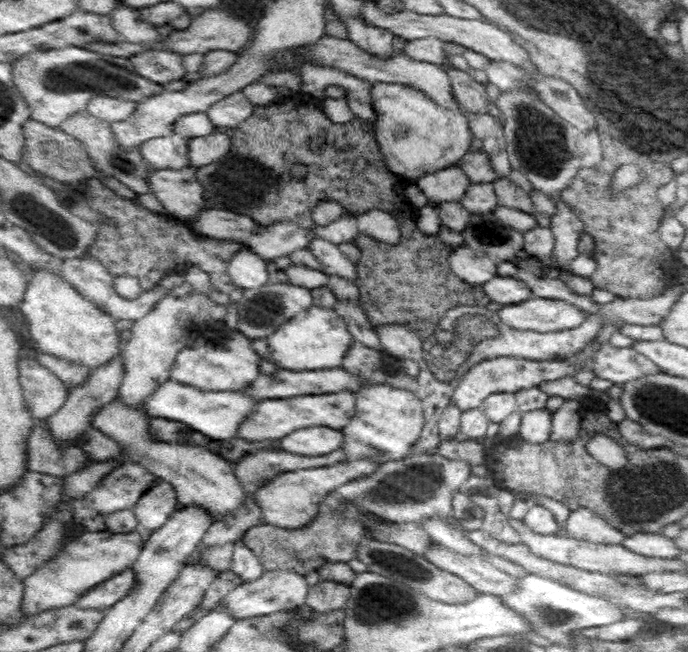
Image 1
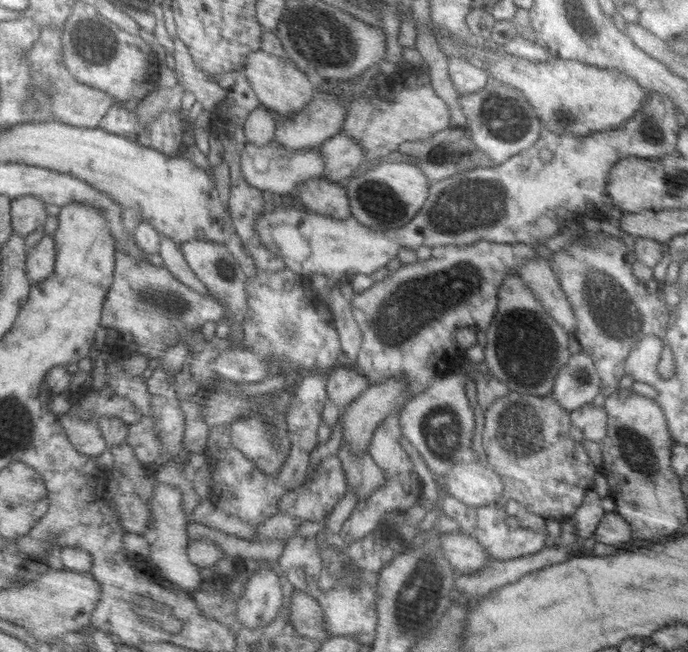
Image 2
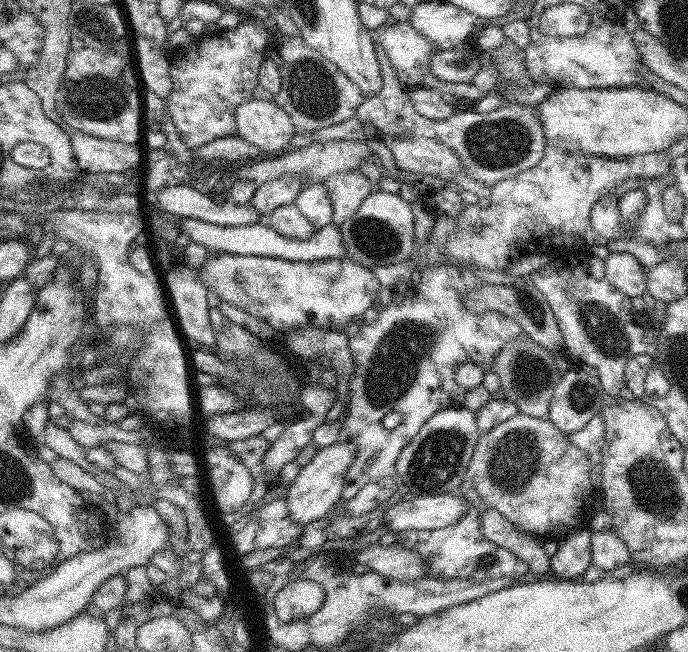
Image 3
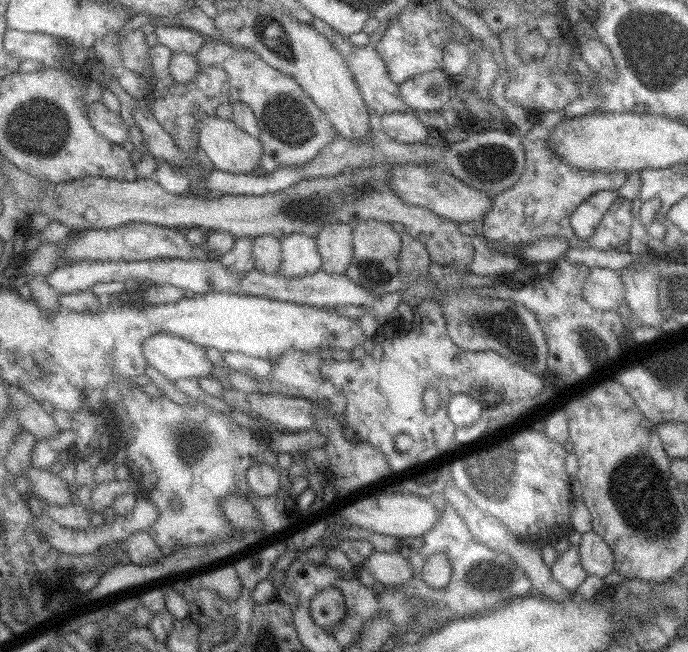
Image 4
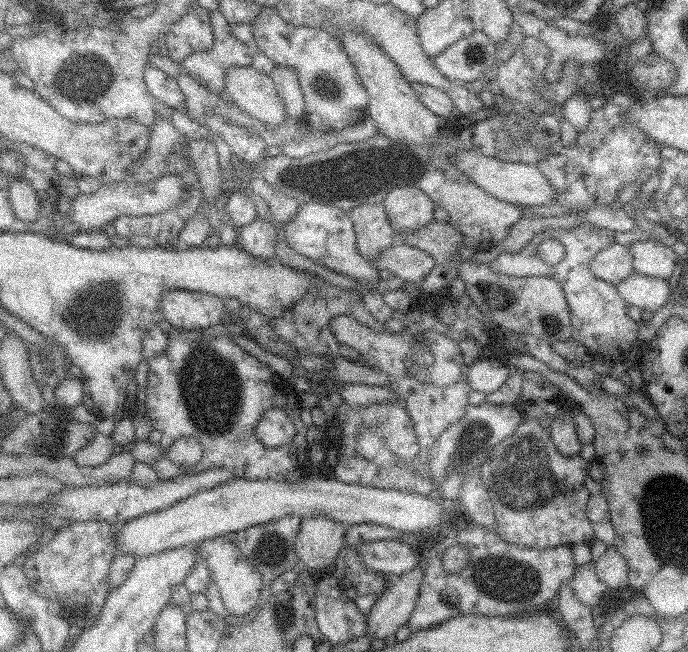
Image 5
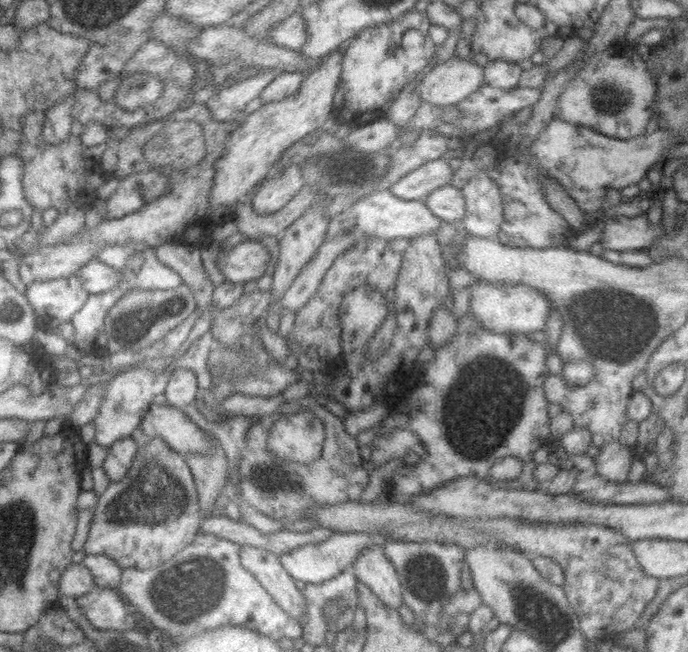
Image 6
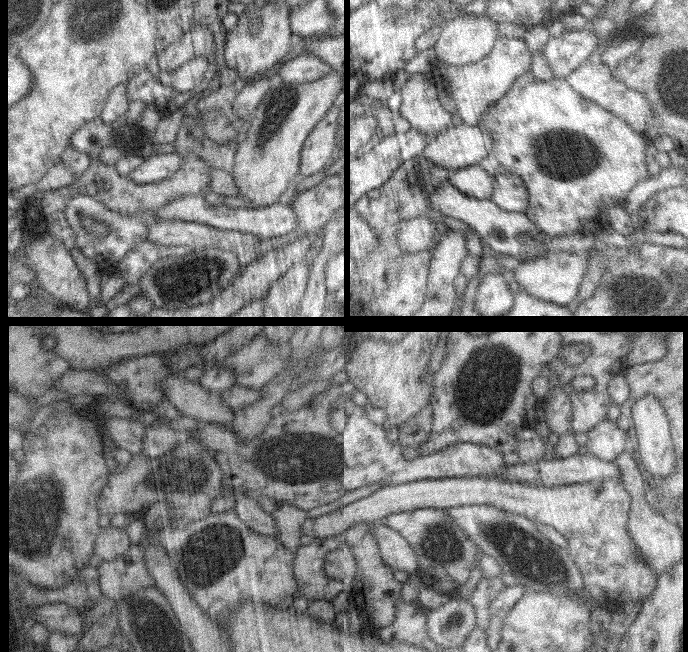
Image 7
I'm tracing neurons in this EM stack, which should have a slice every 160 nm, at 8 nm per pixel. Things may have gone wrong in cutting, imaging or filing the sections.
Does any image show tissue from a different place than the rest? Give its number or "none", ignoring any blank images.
1

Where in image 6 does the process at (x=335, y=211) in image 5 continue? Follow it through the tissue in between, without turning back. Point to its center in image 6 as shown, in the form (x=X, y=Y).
(x=378, y=215)

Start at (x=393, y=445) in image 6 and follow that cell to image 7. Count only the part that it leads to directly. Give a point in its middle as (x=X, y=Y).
(x=395, y=379)

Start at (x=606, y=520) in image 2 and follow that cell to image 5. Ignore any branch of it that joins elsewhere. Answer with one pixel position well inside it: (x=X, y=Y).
(x=611, y=568)

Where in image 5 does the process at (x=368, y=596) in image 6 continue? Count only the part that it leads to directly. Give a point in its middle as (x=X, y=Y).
(x=267, y=643)

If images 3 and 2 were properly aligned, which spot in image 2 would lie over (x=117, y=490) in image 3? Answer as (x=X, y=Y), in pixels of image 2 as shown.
(x=122, y=449)

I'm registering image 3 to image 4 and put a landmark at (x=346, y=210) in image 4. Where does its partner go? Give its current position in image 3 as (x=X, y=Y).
(x=362, y=176)

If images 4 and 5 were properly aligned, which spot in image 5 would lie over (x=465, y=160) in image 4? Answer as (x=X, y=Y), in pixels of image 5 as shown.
(x=501, y=136)

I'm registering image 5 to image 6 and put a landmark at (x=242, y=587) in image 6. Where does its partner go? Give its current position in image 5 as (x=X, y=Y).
(x=450, y=583)

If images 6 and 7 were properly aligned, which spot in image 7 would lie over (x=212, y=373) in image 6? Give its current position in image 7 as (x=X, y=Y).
(x=267, y=360)

